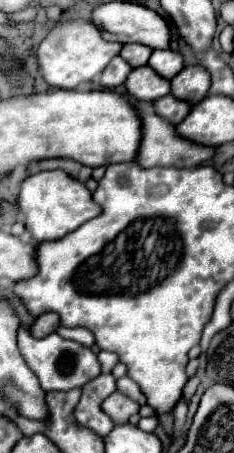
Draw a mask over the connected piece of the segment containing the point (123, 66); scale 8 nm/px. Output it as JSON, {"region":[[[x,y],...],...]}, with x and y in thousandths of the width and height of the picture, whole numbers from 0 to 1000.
{"region":[[[491,124],[491,128],[466,137],[466,146],[423,163],[415,181],[423,181],[440,194],[500,194],[500,190],[517,190],[517,185],[543,177],[543,168],[551,168],[560,155],[568,155],[560,141],[543,141],[517,124]]]}

